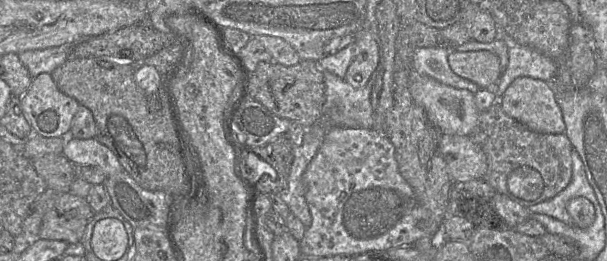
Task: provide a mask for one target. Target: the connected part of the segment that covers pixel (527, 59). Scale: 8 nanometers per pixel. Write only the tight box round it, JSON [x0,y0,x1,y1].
[493,26,557,100]

